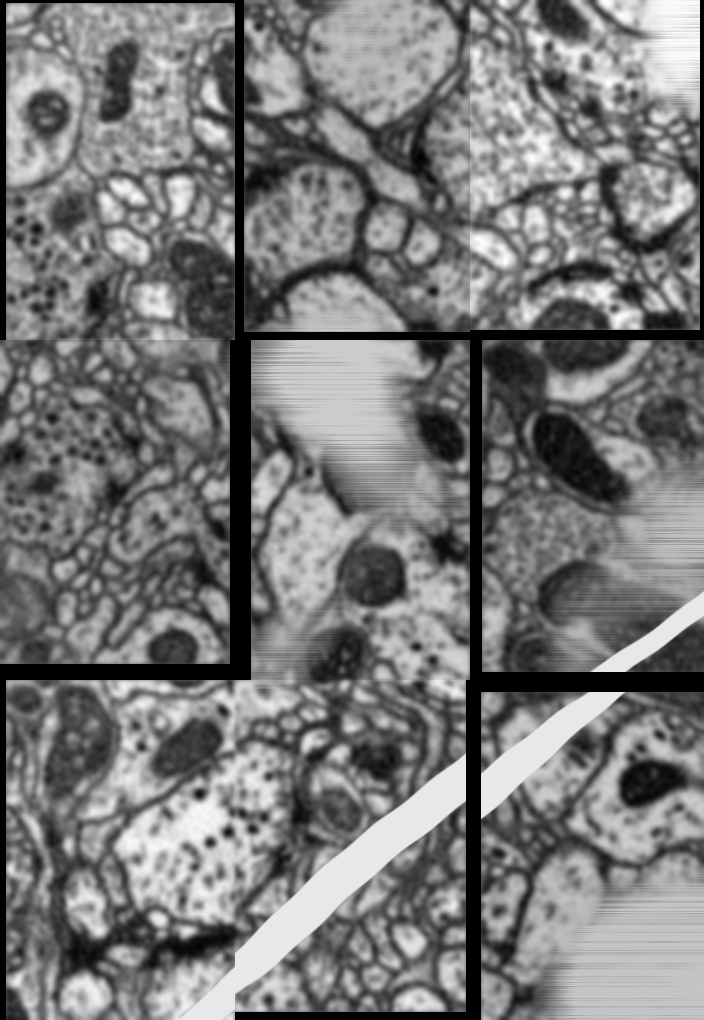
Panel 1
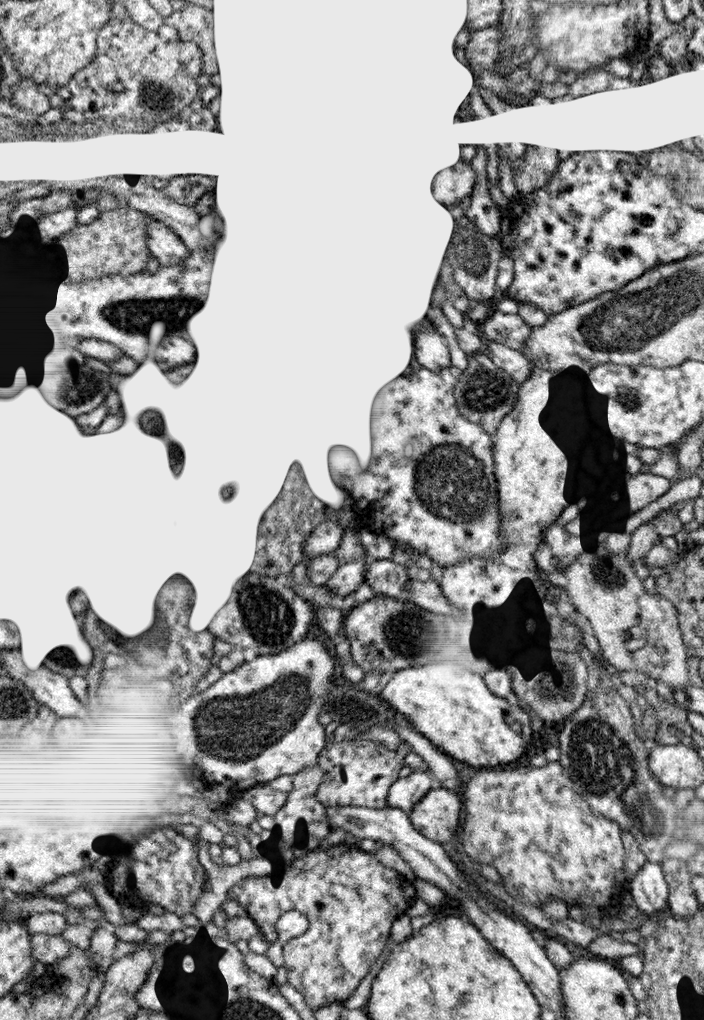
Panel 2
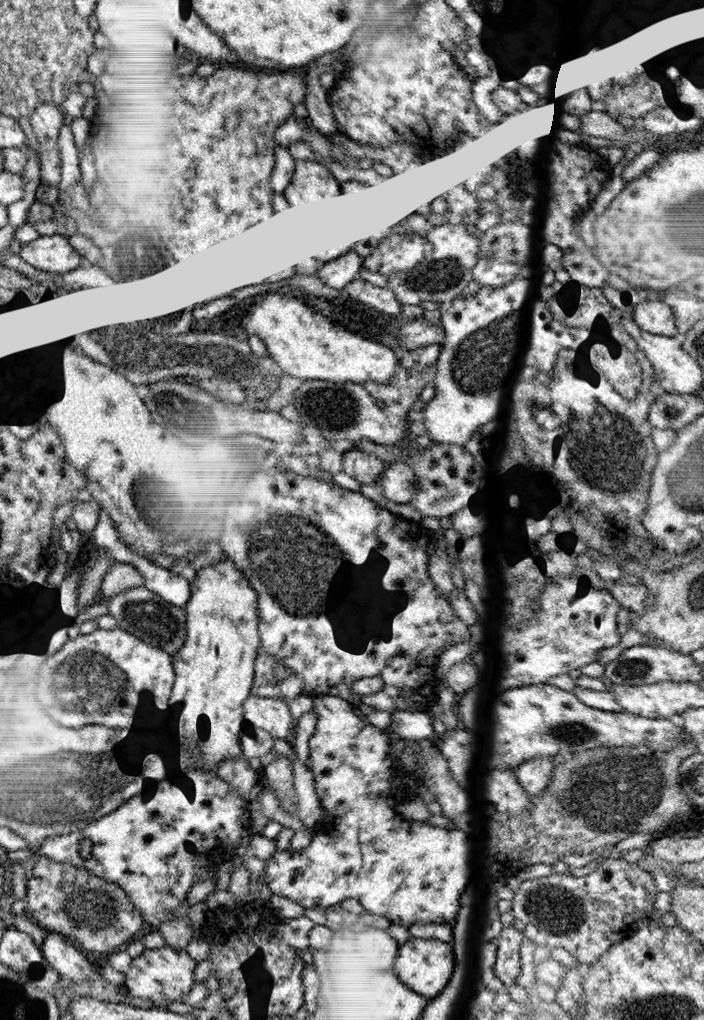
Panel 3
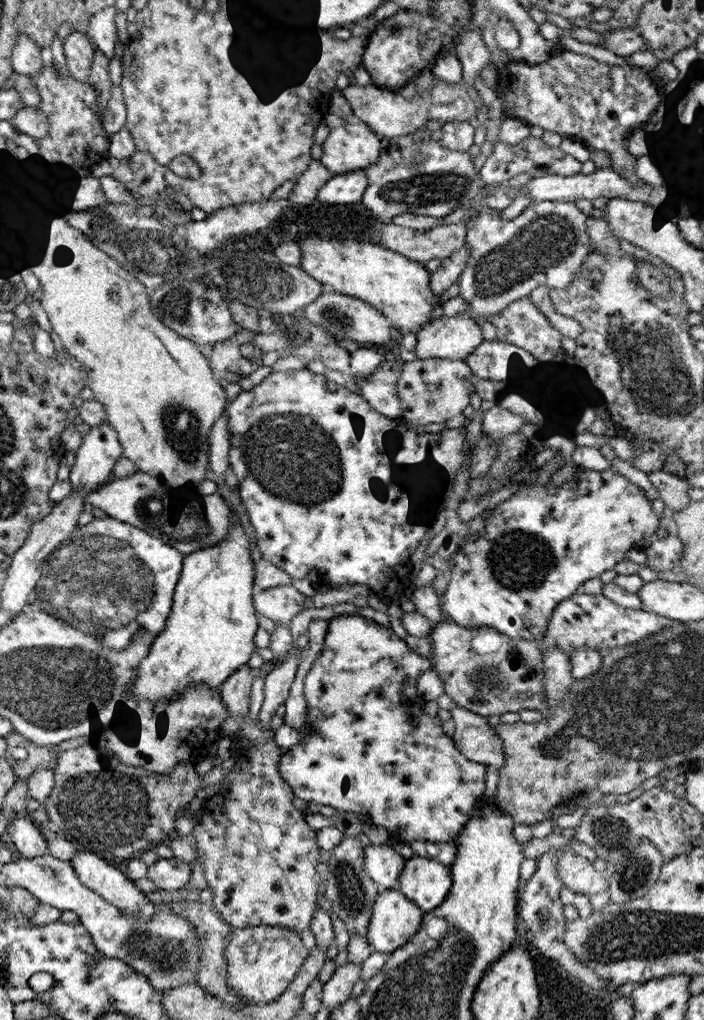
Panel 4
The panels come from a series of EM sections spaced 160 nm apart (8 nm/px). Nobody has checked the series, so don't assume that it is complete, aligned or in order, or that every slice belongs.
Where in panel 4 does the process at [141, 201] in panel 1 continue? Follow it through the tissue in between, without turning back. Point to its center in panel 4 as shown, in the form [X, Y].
[26, 59]

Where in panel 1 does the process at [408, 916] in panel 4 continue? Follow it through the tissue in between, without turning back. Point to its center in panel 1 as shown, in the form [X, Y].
[417, 1007]

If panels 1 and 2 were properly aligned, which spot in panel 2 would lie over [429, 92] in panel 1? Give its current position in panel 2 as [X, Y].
[401, 948]

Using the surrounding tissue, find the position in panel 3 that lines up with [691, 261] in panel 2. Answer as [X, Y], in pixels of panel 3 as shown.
[64, 819]

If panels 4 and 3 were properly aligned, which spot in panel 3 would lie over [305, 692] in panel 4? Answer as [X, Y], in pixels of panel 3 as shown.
[303, 795]

